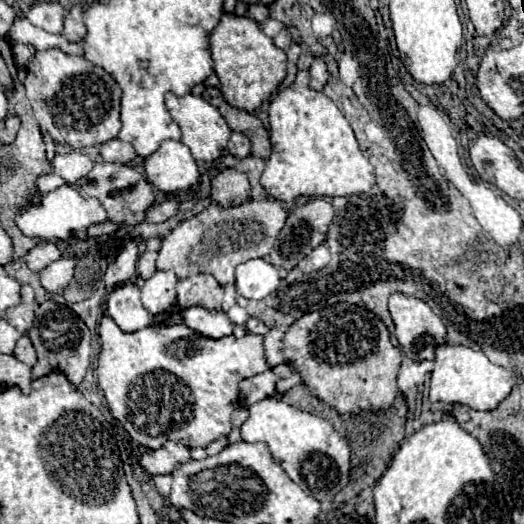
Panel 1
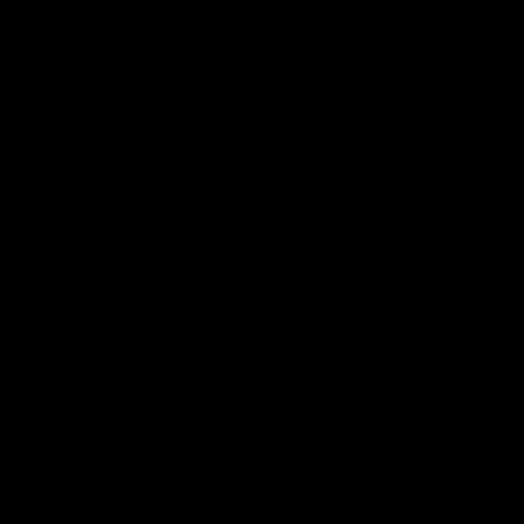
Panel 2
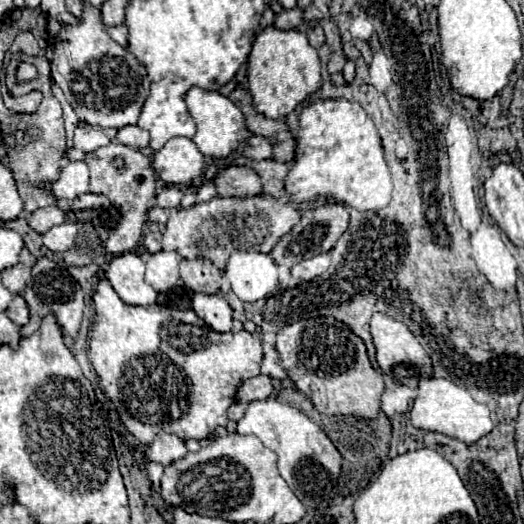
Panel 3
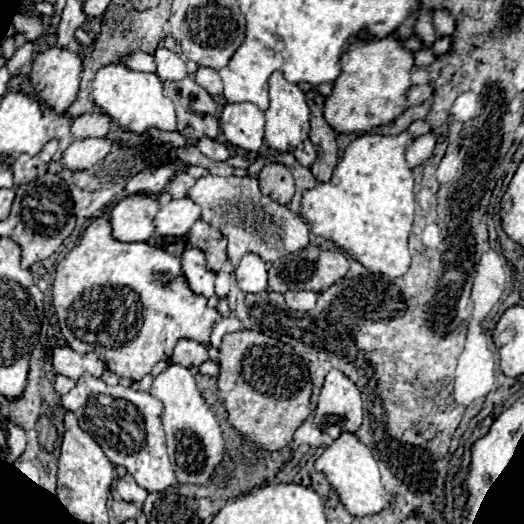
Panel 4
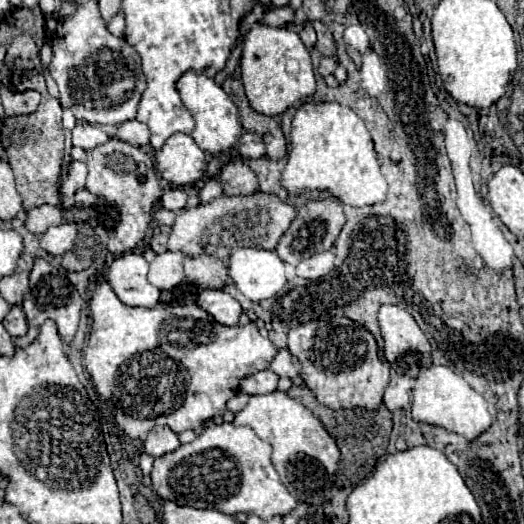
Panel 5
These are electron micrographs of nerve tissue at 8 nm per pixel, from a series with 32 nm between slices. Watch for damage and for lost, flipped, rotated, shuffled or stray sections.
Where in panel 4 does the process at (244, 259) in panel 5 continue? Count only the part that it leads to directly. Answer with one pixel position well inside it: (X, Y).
(252, 276)

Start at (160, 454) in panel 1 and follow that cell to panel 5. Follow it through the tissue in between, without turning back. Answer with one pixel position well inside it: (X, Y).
(161, 440)

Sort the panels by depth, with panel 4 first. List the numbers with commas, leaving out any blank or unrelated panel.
4, 1, 3, 5

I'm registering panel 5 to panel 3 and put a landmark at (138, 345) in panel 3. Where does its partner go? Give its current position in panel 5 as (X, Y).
(136, 345)

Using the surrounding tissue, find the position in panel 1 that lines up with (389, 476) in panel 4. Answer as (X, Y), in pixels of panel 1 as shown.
(500, 355)

